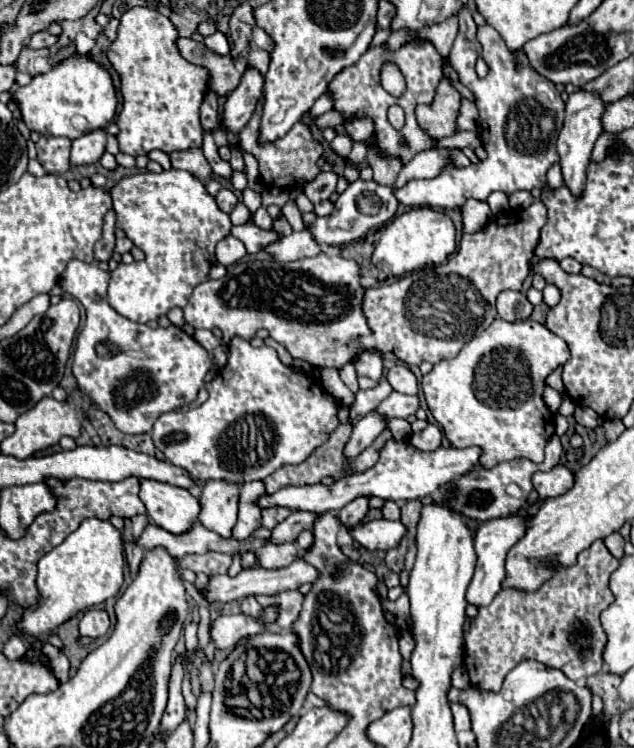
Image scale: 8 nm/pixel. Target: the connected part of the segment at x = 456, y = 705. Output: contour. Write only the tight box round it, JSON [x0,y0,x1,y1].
[451,702,471,732]

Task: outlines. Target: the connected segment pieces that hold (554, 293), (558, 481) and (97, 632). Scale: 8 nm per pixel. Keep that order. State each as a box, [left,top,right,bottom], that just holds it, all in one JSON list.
[[543,284,561,308],[531,466,573,500],[79,610,111,638]]

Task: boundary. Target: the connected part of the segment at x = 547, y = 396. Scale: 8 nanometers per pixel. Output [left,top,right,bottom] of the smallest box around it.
[543,388,561,412]

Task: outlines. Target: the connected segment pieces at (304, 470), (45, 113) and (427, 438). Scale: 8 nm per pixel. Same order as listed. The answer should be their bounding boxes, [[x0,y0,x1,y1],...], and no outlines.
[[263,422,391,492],[11,54,117,140],[409,424,443,452]]

